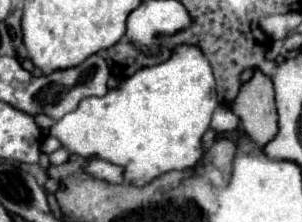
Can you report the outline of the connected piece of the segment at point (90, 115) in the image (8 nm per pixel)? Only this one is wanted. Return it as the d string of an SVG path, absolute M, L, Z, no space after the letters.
M184 44L174 50L170 60L138 70L106 96L82 100L76 112L70 112L64 116L64 120L58 120L50 128L50 136L56 136L68 152L74 152L82 158L104 158L112 164L124 166L126 182L148 184L164 172L192 168L202 160L202 136L210 126L216 106L216 80L206 56L200 52L200 48Z

